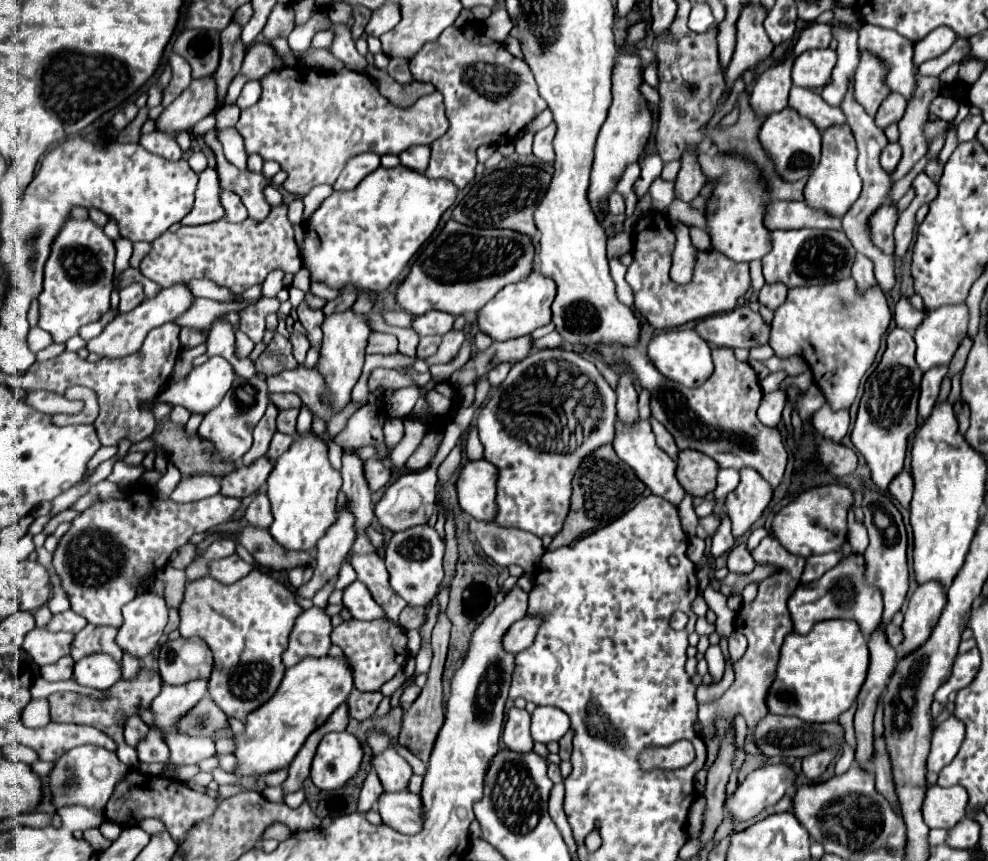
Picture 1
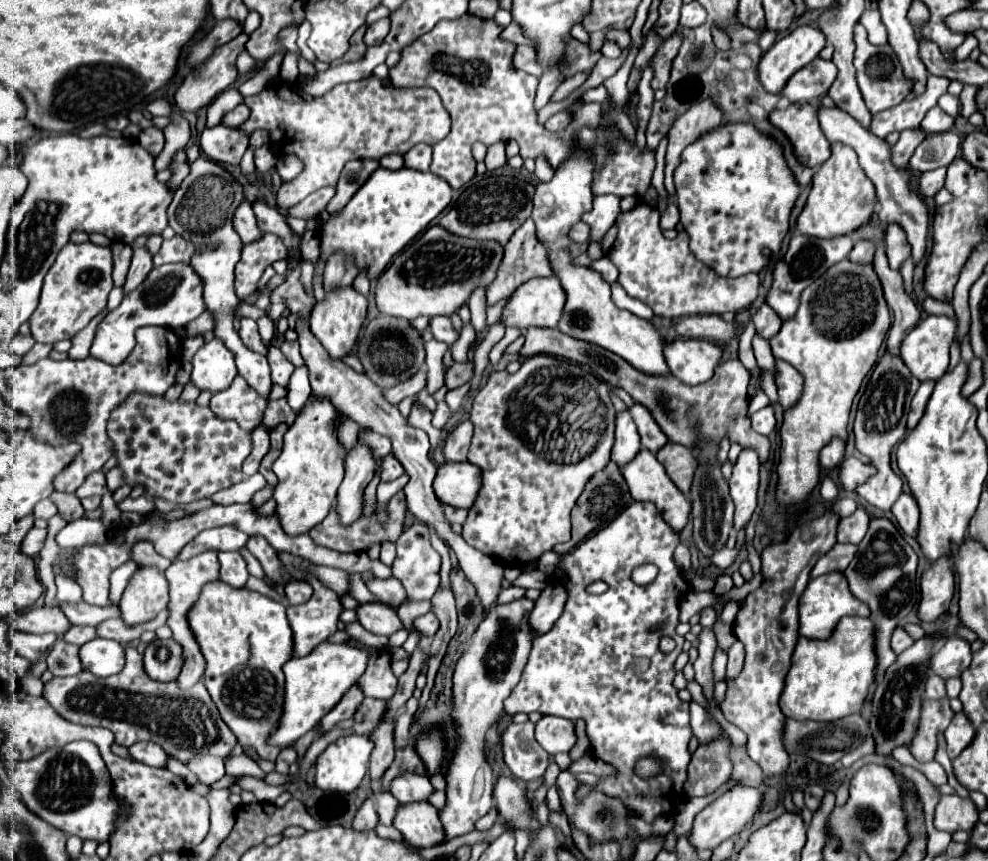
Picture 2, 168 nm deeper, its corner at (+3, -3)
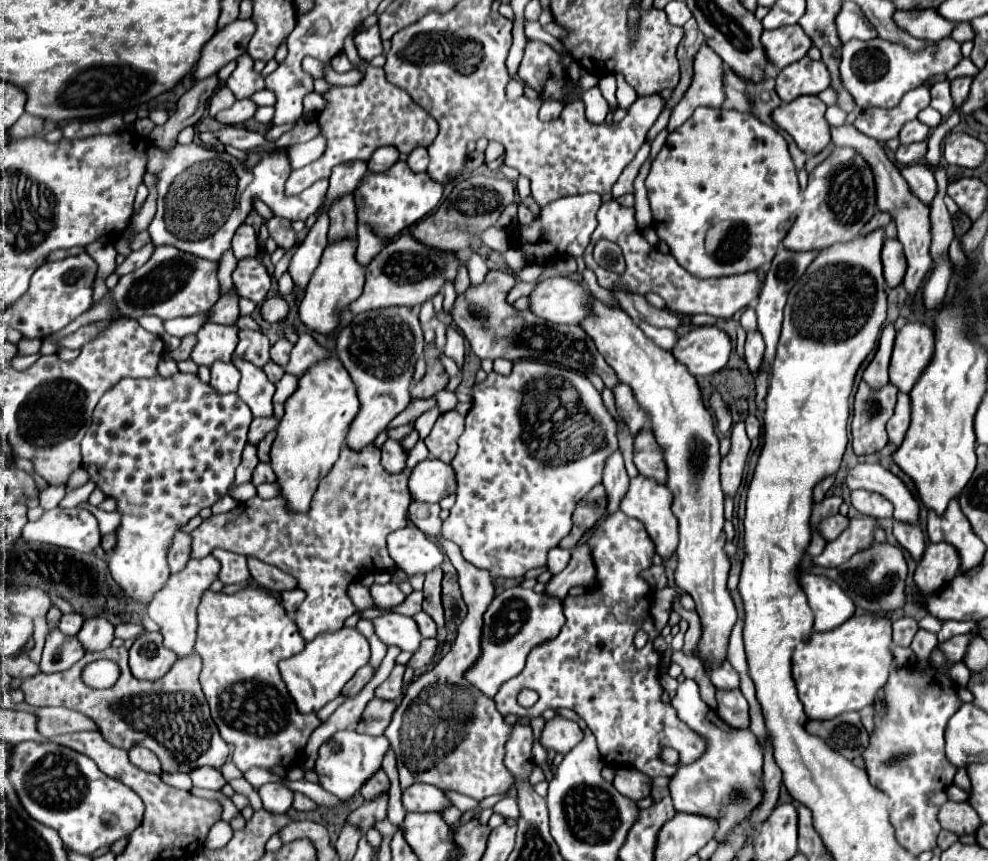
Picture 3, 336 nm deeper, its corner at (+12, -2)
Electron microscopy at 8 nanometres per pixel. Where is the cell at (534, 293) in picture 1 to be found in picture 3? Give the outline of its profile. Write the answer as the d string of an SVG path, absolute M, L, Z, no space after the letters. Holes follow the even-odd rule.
M556 276L538 282L528 300L528 310L538 318L556 324L580 324L588 312L590 292L578 282Z

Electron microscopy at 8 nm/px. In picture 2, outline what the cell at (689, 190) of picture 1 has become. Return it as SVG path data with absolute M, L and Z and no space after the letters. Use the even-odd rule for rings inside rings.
M709 99L695 103L689 111L685 111L685 115L677 117L671 131L669 131L669 147L667 147L667 157L665 157L665 189L669 195L675 195L675 187L673 187L673 171L679 165L681 153L687 145L691 145L697 135L701 135L703 131L715 129L719 127L723 121L723 111L715 105L709 103Z

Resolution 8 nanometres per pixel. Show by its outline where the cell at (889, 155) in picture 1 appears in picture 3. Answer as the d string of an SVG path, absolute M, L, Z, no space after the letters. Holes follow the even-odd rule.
M912 120L900 130L898 140L900 140L900 144L910 144L910 142L918 142L918 140L922 142L922 140L928 138L928 134L930 134L930 128L926 124L922 124L918 120Z

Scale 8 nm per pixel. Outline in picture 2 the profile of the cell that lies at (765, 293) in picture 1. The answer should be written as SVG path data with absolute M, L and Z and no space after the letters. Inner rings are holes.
M763 303L759 307L759 311L753 315L753 325L757 329L757 335L769 341L781 329L781 319L777 317L777 313L767 303Z

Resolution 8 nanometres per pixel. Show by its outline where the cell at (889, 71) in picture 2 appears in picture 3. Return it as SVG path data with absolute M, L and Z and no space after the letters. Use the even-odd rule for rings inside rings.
M882 38L874 40L850 40L844 44L842 50L842 84L852 94L854 102L866 110L866 108L894 108L900 98L912 90L924 84L932 74L946 74L962 60L960 44L952 38L944 38L936 42L934 46L928 46L928 50L912 54L910 50L904 50L904 46L894 46L892 42L884 42Z

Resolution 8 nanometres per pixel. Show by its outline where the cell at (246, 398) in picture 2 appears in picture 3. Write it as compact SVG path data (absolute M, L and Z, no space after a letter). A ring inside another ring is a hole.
M220 362L216 366L212 366L212 380L210 386L216 394L232 394L238 390L238 382L240 382L240 372L228 362Z

